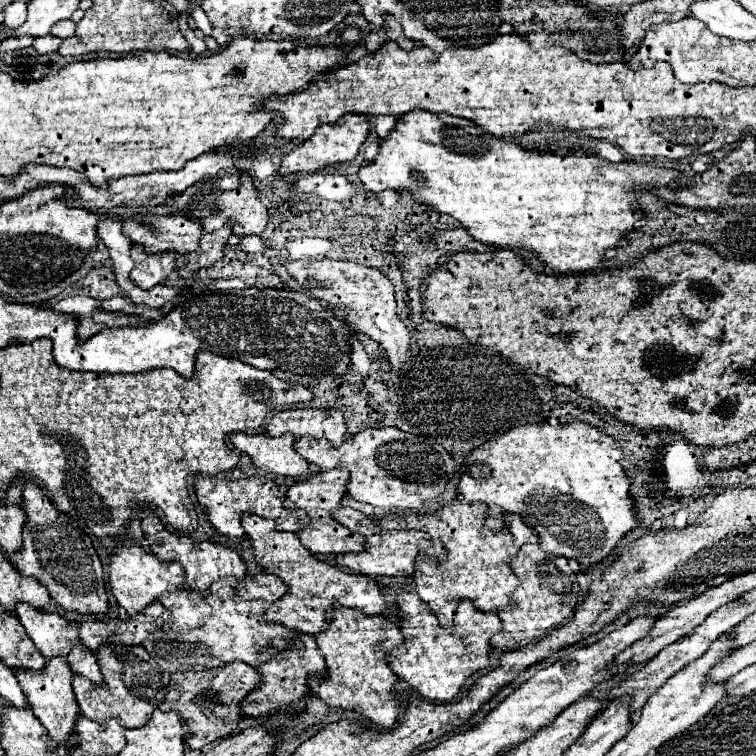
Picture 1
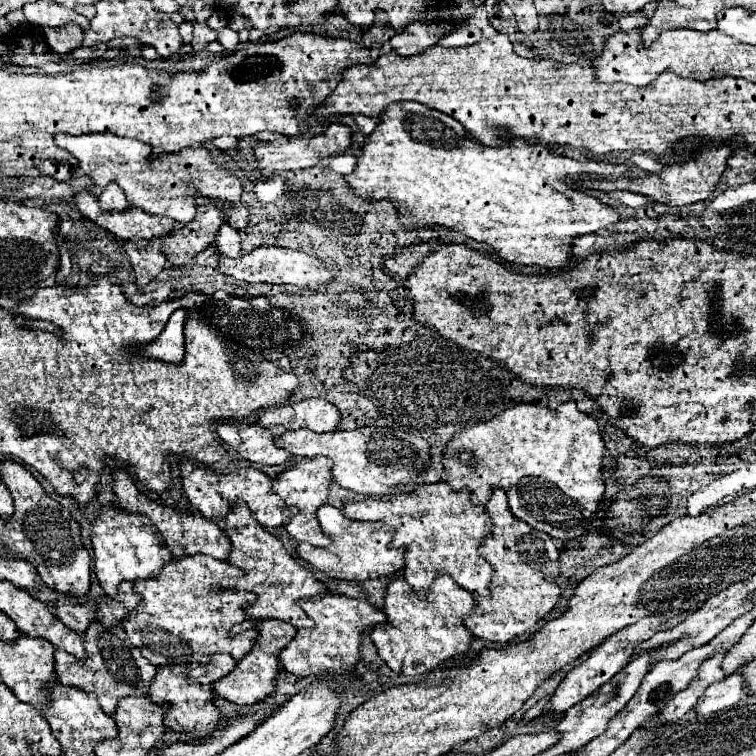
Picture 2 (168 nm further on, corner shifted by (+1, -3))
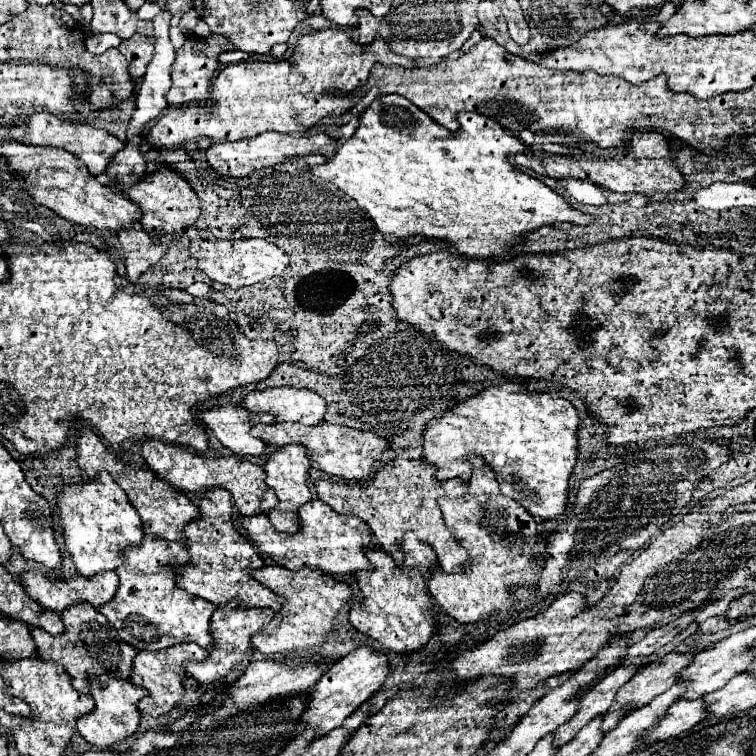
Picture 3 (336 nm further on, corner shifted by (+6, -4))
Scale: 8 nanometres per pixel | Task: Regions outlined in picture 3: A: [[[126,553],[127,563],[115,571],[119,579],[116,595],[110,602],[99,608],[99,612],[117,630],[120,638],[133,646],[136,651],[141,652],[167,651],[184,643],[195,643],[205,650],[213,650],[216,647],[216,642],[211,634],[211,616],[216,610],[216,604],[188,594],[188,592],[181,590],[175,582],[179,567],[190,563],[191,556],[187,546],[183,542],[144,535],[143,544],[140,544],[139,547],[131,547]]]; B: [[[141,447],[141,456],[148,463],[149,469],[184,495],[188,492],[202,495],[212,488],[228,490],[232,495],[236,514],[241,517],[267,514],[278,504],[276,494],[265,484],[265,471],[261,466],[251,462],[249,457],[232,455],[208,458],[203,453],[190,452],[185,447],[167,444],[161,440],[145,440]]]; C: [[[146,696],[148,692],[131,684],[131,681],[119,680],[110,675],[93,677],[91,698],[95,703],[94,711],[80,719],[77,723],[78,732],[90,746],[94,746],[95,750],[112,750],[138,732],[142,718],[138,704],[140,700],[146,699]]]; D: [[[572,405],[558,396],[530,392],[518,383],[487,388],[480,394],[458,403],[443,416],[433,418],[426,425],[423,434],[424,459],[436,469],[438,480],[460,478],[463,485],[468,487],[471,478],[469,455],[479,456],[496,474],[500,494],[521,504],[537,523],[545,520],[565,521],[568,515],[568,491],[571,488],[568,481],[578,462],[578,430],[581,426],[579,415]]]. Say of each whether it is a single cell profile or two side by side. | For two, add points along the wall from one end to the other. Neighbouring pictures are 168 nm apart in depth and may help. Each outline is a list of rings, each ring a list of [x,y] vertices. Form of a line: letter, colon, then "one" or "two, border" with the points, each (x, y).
A: one
B: one
C: one
D: one

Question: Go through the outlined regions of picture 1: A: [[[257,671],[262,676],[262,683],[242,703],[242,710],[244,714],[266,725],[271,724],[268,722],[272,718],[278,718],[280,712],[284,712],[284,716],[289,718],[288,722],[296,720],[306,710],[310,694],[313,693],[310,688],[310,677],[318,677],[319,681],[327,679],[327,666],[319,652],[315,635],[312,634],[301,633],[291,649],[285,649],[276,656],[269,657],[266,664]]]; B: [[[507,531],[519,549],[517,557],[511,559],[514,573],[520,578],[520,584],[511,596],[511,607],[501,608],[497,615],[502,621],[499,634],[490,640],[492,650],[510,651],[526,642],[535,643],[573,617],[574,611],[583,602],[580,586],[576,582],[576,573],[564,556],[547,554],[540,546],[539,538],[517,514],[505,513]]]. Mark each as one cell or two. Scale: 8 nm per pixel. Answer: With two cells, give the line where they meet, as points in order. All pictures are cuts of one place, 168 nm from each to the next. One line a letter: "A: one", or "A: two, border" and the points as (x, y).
A: one
B: one

